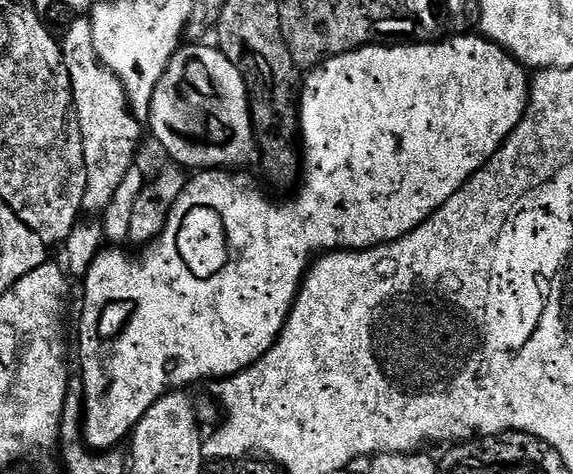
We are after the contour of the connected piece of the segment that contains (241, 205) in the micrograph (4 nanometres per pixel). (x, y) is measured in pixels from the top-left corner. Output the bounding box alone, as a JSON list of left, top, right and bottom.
[79,34,531,450]

